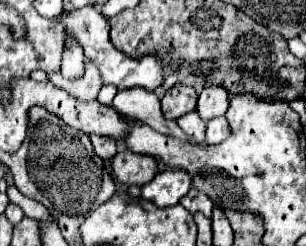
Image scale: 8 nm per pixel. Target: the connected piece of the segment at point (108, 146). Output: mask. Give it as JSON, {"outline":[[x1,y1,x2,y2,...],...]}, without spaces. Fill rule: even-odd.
{"outline":[[90,136,90,138,92,138,92,144,94,144,96,154,102,160,110,160,118,152,118,146,116,146,114,140,108,140,108,138,102,138,102,136]]}

